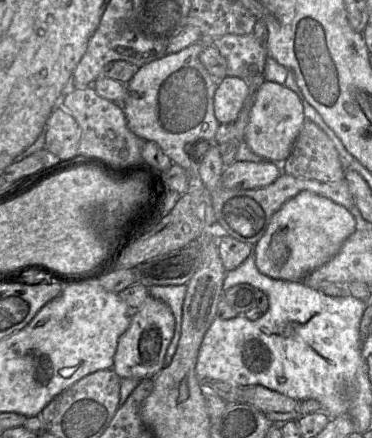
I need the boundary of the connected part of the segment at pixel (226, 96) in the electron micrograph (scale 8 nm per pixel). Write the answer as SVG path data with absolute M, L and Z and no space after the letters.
M226 76L218 81L214 94L214 115L219 123L234 123L249 99L251 87L240 77Z

